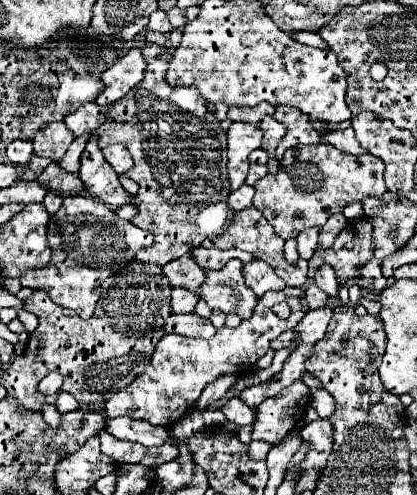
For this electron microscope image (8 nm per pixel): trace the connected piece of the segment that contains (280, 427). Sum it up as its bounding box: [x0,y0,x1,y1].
[253,381,309,445]

